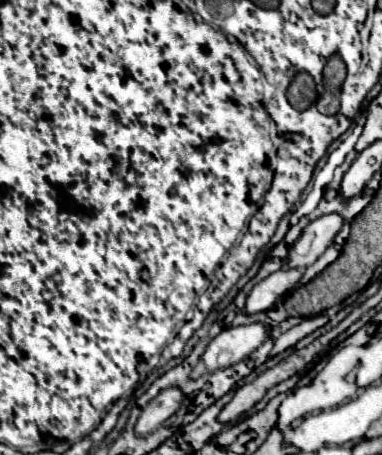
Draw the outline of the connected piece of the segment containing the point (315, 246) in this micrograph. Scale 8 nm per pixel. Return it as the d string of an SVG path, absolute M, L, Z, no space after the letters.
M336 213L314 219L302 231L300 239L290 247L286 269L302 271L304 267L312 265L326 251L326 247L334 241L336 233L342 229L342 223L344 223L344 219Z

